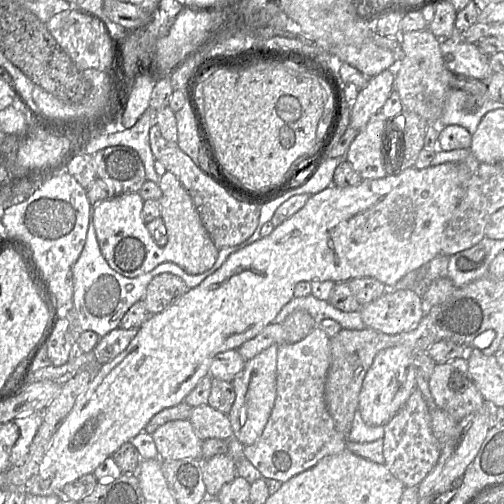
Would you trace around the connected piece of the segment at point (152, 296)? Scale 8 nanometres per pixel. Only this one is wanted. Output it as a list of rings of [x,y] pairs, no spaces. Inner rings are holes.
[[[170,273],[155,276],[146,288],[143,298],[149,315],[157,314],[166,309],[175,300],[189,290],[185,282]]]

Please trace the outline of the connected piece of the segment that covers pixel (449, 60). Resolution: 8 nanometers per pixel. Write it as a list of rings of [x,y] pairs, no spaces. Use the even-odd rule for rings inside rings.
[[[449,38],[440,41],[440,49],[446,68],[455,75],[485,80],[494,73],[489,56],[477,44],[455,43]]]

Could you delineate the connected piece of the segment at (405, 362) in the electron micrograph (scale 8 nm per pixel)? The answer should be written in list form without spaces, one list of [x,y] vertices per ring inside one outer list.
[[[407,347],[381,350],[366,373],[360,391],[358,411],[363,421],[369,426],[384,426],[397,414],[416,388],[414,352]]]

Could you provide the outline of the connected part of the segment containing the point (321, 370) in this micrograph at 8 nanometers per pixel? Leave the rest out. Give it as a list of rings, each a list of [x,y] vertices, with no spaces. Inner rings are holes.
[[[316,326],[305,338],[278,346],[276,399],[267,424],[258,440],[244,446],[244,456],[264,479],[282,483],[315,466],[329,455],[347,447],[347,437],[337,431],[324,399],[325,382],[331,361],[330,337]]]

